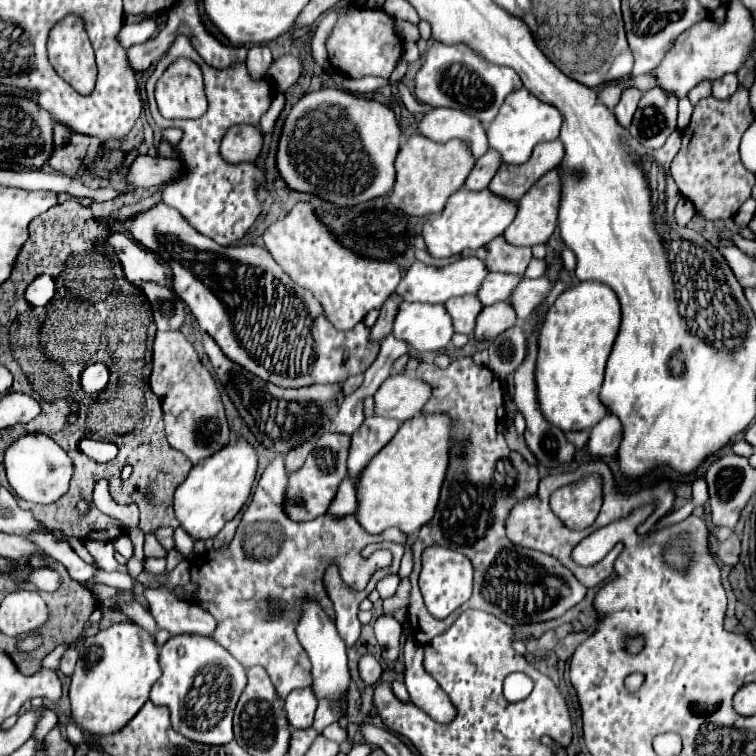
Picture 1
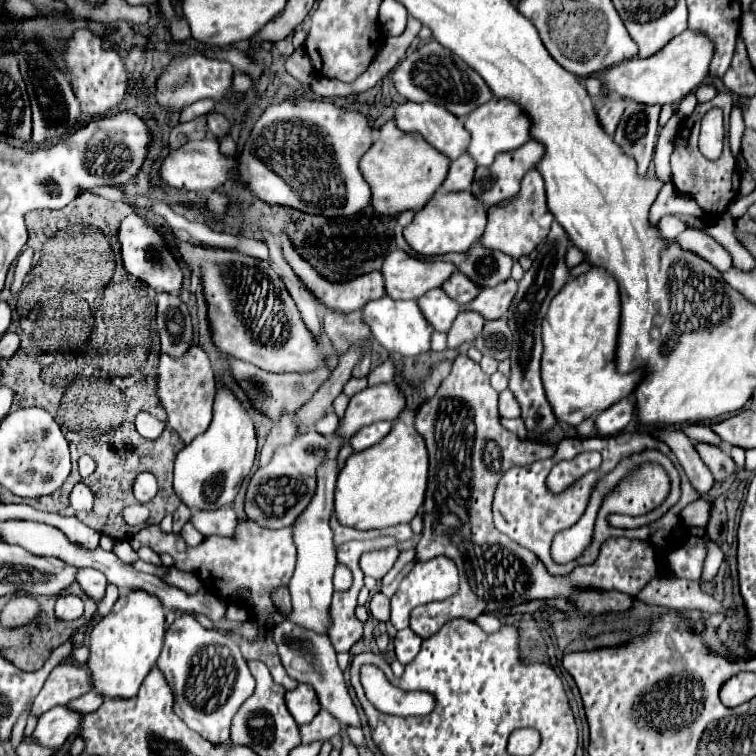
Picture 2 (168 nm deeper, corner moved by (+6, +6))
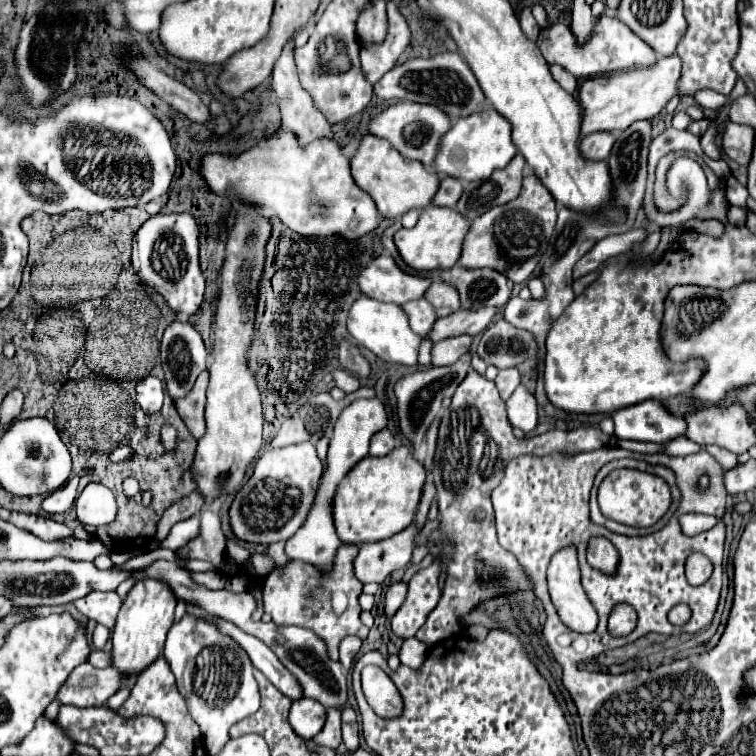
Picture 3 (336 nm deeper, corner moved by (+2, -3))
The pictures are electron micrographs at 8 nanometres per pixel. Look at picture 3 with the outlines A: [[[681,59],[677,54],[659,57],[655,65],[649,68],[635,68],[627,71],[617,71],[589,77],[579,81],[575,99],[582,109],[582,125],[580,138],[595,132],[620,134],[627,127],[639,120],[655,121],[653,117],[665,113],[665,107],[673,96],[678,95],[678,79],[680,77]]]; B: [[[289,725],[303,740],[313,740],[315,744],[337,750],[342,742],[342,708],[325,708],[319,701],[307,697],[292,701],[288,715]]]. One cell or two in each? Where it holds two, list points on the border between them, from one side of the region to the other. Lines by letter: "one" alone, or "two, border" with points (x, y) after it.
A: one
B: two, border (326, 708), (324, 724), (320, 731), (311, 739)

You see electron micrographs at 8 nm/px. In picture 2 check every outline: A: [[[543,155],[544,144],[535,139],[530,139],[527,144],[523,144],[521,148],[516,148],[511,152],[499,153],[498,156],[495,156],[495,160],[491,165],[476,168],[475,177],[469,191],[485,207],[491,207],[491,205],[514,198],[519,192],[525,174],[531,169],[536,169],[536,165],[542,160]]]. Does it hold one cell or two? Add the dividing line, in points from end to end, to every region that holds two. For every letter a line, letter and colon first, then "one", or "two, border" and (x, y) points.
A: one

